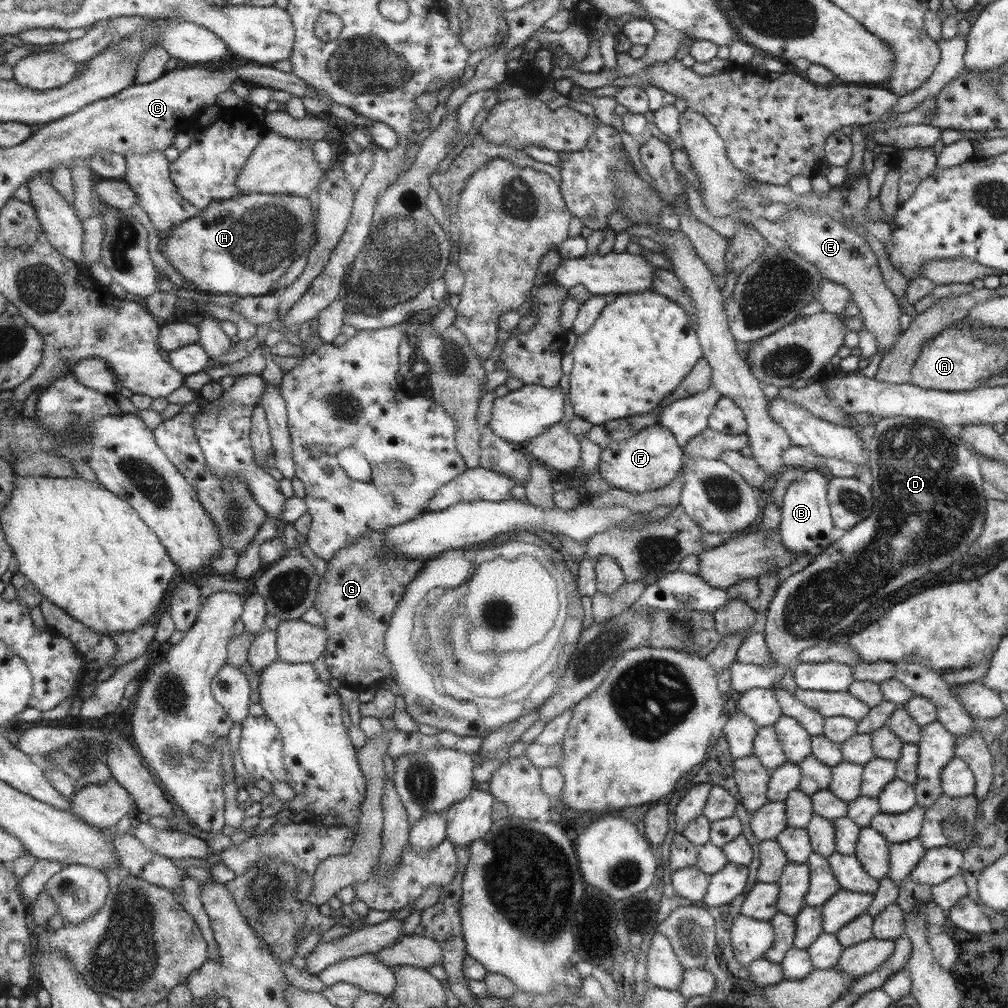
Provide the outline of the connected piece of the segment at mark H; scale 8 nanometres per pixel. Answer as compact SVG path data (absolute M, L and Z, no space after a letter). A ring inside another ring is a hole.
M239 194L173 226L168 237L160 238L159 249L197 291L240 298L269 295L291 265L312 248L314 211L311 198L301 195Z

